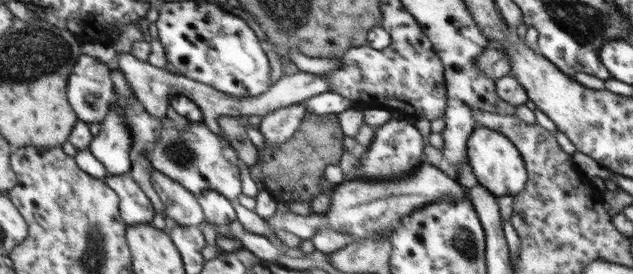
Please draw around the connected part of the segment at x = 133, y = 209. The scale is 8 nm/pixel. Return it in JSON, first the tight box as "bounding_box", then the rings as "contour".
{"bounding_box":[103,175,154,227],"contour":[[[107,175],[103,181],[118,196],[119,213],[128,227],[151,224],[154,206],[132,178]]]}

